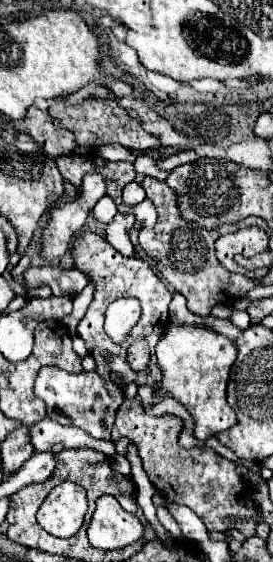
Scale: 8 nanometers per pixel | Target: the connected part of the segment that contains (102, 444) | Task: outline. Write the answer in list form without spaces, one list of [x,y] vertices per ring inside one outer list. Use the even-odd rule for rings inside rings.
[[[44,418],[36,426],[32,426],[30,440],[38,452],[58,454],[68,448],[92,448],[108,456],[116,454],[116,444],[112,440],[90,438],[90,434],[86,434],[84,430],[72,426],[58,426],[58,422],[54,422],[52,418]]]

